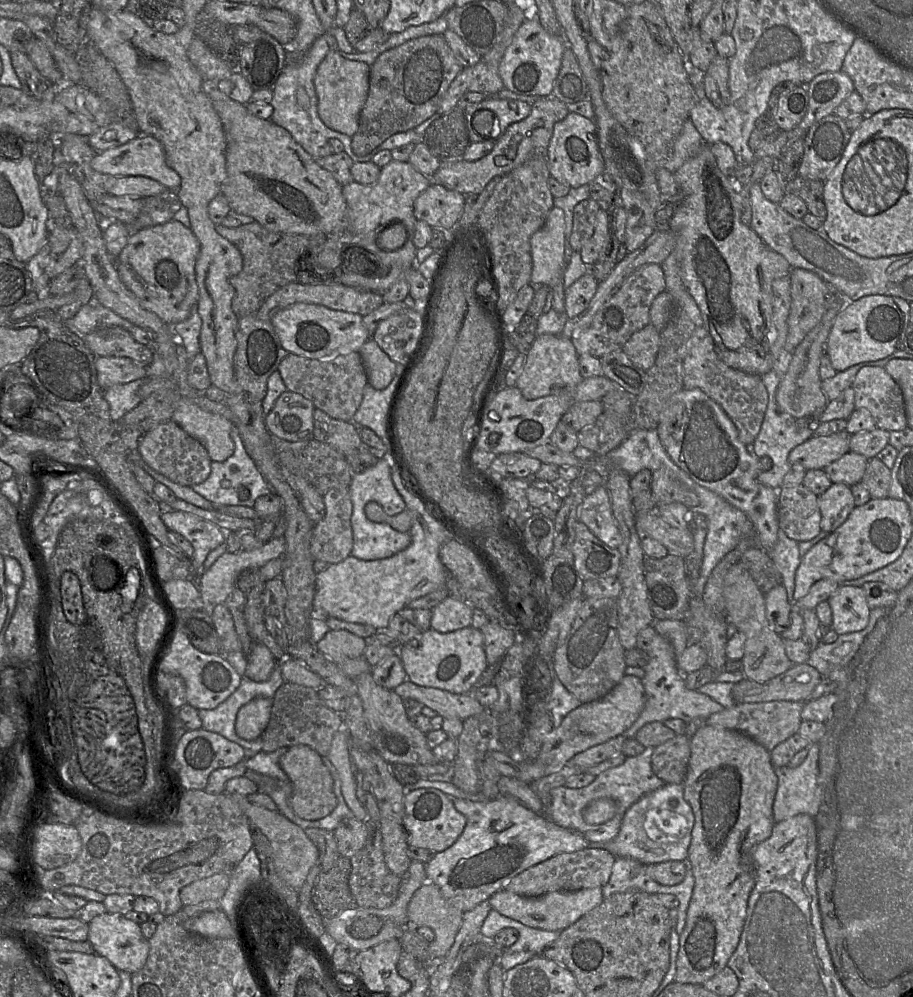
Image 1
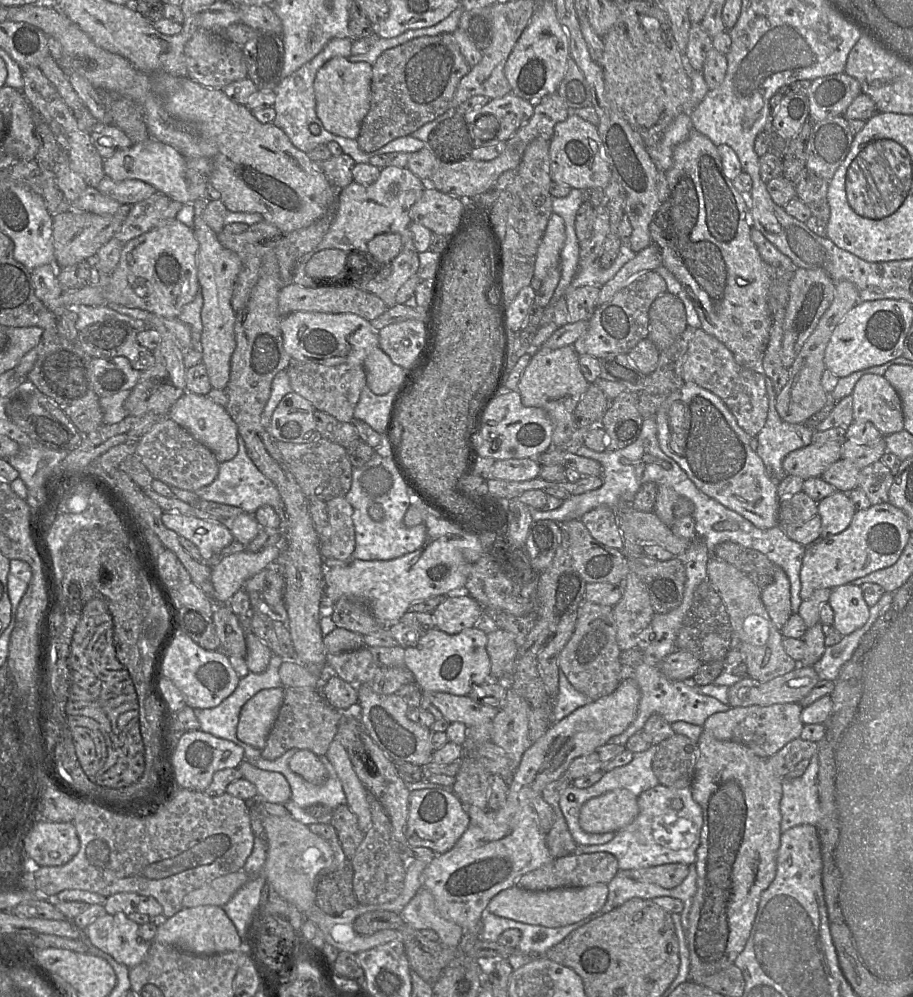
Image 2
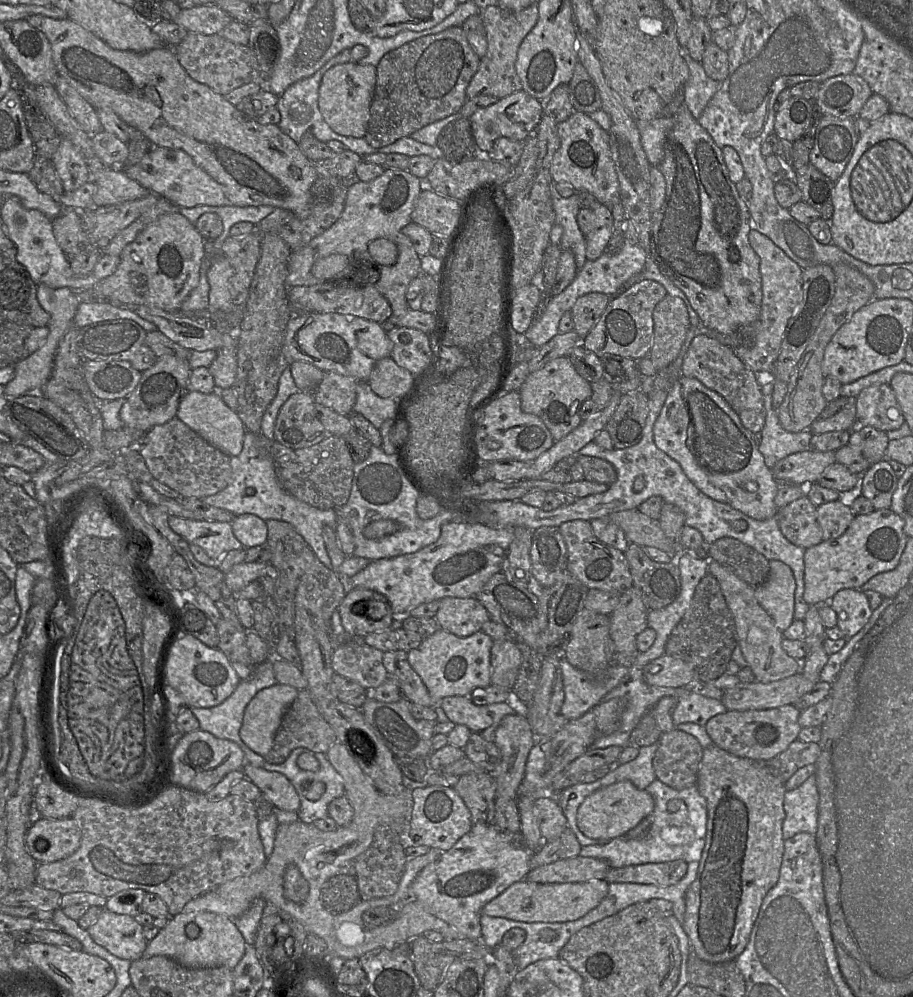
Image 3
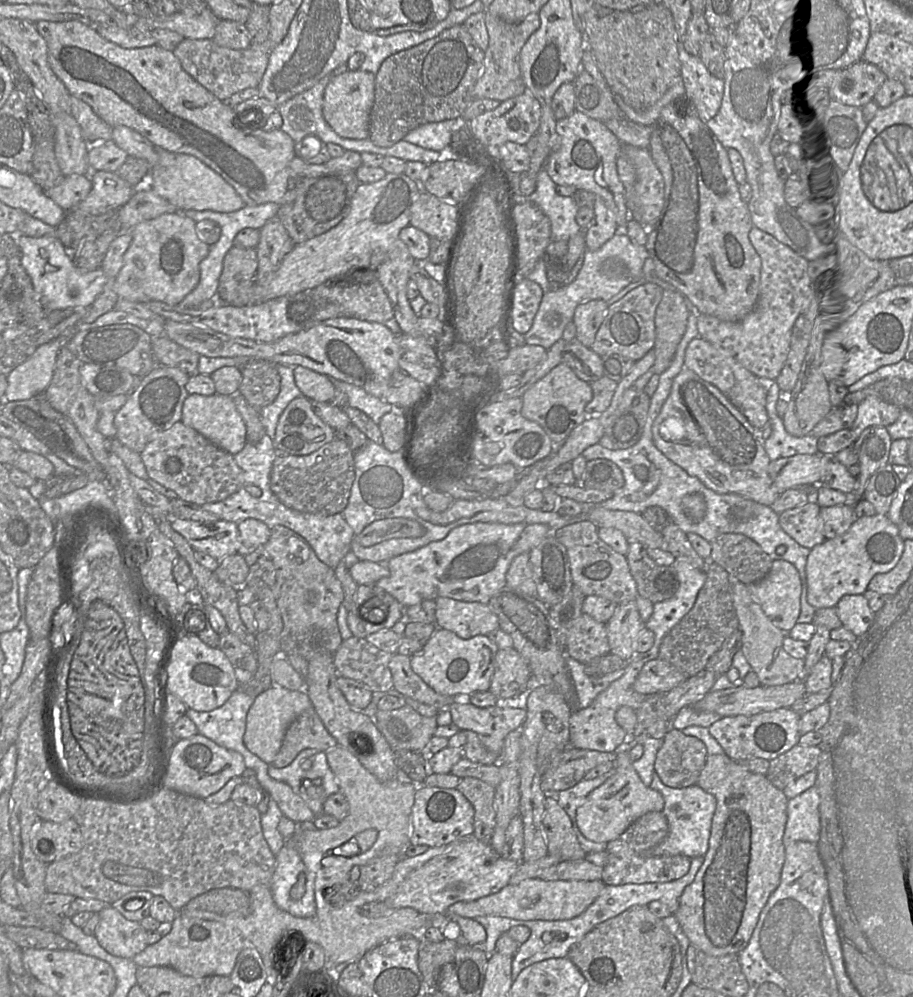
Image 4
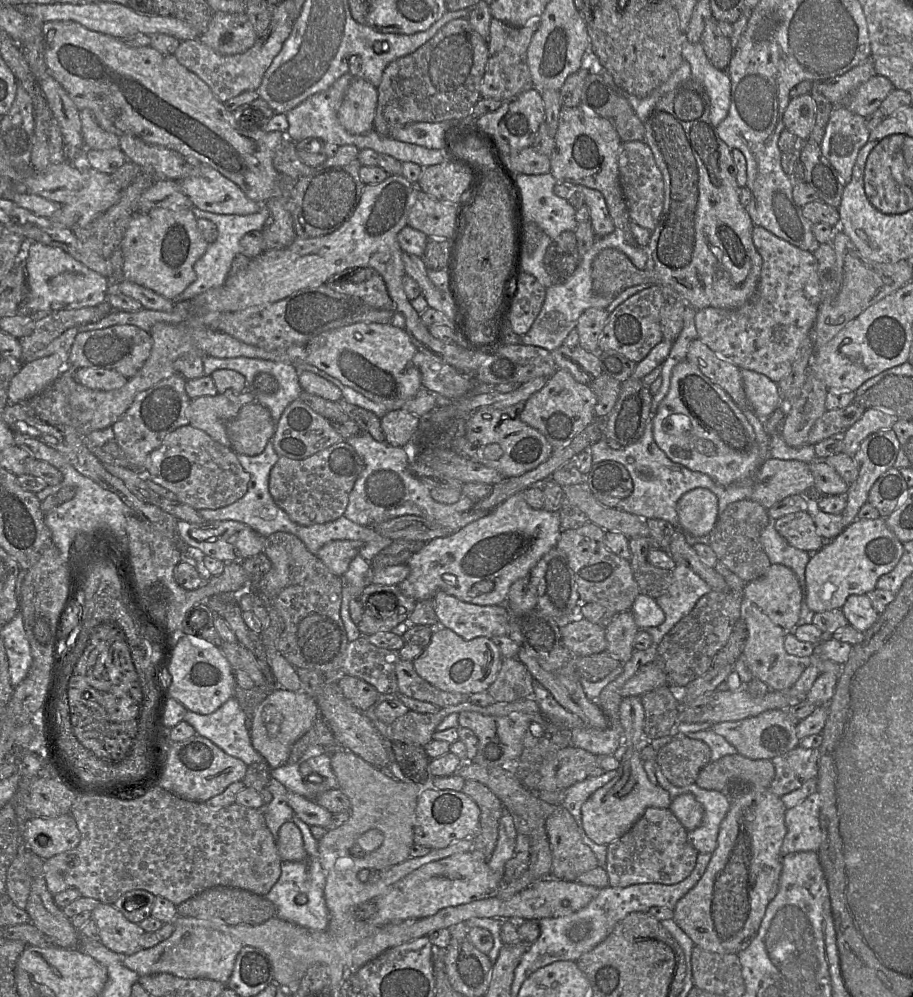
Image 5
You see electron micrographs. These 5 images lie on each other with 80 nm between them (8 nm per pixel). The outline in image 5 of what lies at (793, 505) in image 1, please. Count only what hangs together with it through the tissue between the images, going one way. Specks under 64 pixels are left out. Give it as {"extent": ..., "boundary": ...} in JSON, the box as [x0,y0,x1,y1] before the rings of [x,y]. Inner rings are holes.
{"extent":[775,511,825,552],"boundary":[[[810,511],[785,515],[775,521],[775,528],[791,546],[803,551],[816,552],[825,544]]]}

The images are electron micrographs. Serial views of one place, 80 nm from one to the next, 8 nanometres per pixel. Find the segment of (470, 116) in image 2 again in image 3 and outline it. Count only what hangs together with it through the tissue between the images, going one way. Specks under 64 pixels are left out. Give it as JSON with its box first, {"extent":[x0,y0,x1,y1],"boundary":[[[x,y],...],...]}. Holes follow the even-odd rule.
{"extent":[469,90,542,154],"boundary":[[[523,90],[499,99],[486,108],[478,109],[469,118],[477,149],[488,154],[494,142],[501,137],[523,143],[531,134],[535,133],[542,114],[541,100],[532,97]]]}

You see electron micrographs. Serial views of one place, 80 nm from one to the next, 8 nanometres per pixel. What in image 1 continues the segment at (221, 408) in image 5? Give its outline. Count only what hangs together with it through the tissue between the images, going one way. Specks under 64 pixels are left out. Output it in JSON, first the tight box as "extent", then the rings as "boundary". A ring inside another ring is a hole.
{"extent":[171,397,233,462],"boundary":[[[187,397],[180,398],[171,420],[199,441],[212,461],[223,462],[233,454],[231,420],[201,409]]]}

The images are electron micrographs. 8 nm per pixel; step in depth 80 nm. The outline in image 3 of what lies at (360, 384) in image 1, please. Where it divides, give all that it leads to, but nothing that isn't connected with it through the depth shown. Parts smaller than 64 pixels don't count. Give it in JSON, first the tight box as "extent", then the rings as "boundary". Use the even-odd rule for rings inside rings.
{"extent":[312,371,358,415],"boundary":[[[325,371],[323,379],[312,392],[315,403],[331,408],[342,415],[353,411],[358,380],[337,372]]]}

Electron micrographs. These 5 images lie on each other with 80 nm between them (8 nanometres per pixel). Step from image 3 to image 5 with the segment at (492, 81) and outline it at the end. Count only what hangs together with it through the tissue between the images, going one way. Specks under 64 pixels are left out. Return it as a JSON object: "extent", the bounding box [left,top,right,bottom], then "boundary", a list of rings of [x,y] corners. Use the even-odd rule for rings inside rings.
{"extent":[480,18,538,101],"boundary":[[[496,18],[491,19],[488,38],[489,58],[480,86],[481,98],[504,101],[534,88],[527,61],[527,49],[538,28],[538,23],[533,22],[522,27],[514,27]]]}

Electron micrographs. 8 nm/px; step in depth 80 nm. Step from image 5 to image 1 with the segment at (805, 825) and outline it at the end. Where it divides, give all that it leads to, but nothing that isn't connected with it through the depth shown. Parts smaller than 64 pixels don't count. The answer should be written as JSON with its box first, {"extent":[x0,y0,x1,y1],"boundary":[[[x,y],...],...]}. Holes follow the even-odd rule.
{"extent":[773,743,821,823],"boundary":[[[813,743],[799,766],[775,767],[778,780],[773,803],[775,823],[798,814],[815,817],[818,813],[821,802],[818,758],[819,746]]]}

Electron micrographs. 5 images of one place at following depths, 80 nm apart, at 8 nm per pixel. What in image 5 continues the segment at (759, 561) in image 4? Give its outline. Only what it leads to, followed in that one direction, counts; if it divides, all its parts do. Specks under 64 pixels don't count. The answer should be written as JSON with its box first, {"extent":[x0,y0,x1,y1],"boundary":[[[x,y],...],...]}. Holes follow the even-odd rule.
{"extent":[709,499,771,583],"boundary":[[[750,499],[740,500],[726,507],[719,515],[718,521],[710,533],[709,545],[715,552],[718,561],[745,583],[763,577],[771,566],[760,540],[761,532],[769,521],[767,509],[758,502]]]}

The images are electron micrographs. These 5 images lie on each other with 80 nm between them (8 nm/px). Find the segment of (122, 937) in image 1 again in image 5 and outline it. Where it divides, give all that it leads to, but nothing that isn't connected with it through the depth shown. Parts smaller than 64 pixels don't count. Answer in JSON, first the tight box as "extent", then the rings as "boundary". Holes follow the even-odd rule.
{"extent":[91,903,145,956],"boundary":[[[100,903],[91,913],[98,929],[97,939],[107,949],[121,956],[141,949],[145,931],[137,923],[127,920],[112,904]]]}

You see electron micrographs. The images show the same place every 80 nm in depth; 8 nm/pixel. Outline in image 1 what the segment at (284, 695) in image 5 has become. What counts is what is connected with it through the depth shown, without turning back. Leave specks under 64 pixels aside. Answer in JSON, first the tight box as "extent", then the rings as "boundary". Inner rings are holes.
{"extent":[235,697,273,740],"boundary":[[[257,697],[237,713],[235,731],[240,738],[254,740],[264,732],[271,714],[273,698]]]}

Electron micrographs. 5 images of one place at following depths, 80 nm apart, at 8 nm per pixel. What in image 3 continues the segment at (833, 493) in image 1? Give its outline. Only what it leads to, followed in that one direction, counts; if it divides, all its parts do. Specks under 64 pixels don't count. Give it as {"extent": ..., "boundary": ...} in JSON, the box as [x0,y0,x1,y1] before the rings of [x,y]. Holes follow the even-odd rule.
{"extent":[817,497,854,540],"boundary":[[[843,497],[817,507],[817,519],[824,540],[838,538],[844,534],[854,517],[849,497]]]}

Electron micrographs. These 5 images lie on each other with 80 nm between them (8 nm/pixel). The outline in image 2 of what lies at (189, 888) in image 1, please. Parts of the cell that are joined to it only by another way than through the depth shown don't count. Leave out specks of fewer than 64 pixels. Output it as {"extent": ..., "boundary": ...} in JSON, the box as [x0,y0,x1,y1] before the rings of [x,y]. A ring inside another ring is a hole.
{"extent":[182,870,250,908],"boundary":[[[244,870],[214,878],[187,893],[182,900],[182,906],[183,908],[204,905],[223,907],[249,879],[250,876]]]}

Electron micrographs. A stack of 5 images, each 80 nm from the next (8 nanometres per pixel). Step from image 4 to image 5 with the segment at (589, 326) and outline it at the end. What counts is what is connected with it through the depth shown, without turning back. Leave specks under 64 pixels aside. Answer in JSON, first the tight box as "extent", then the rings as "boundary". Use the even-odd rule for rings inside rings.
{"extent":[577,308,608,353],"boundary":[[[588,308],[578,318],[577,332],[579,344],[589,352],[598,353],[598,340],[608,318],[603,308]]]}

